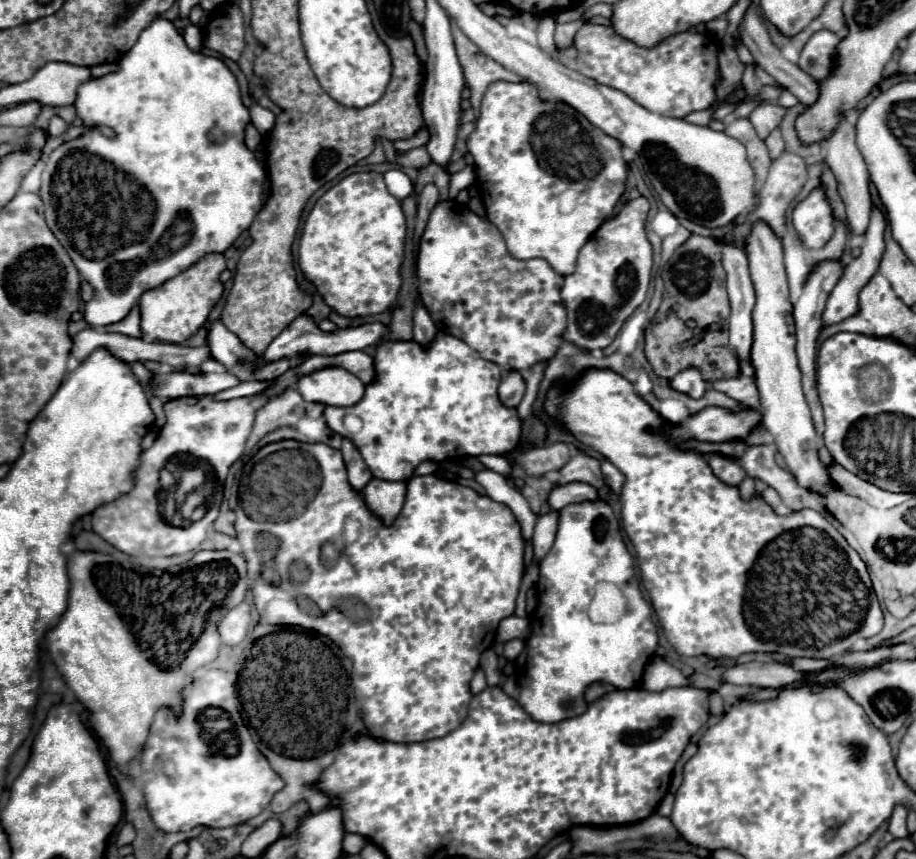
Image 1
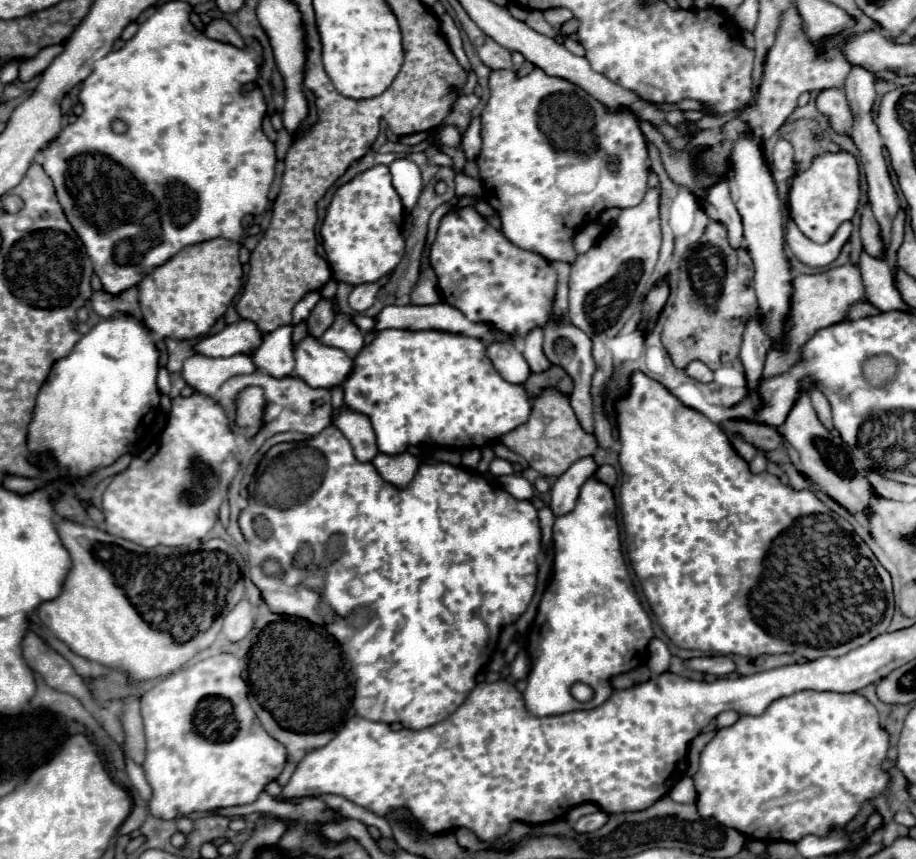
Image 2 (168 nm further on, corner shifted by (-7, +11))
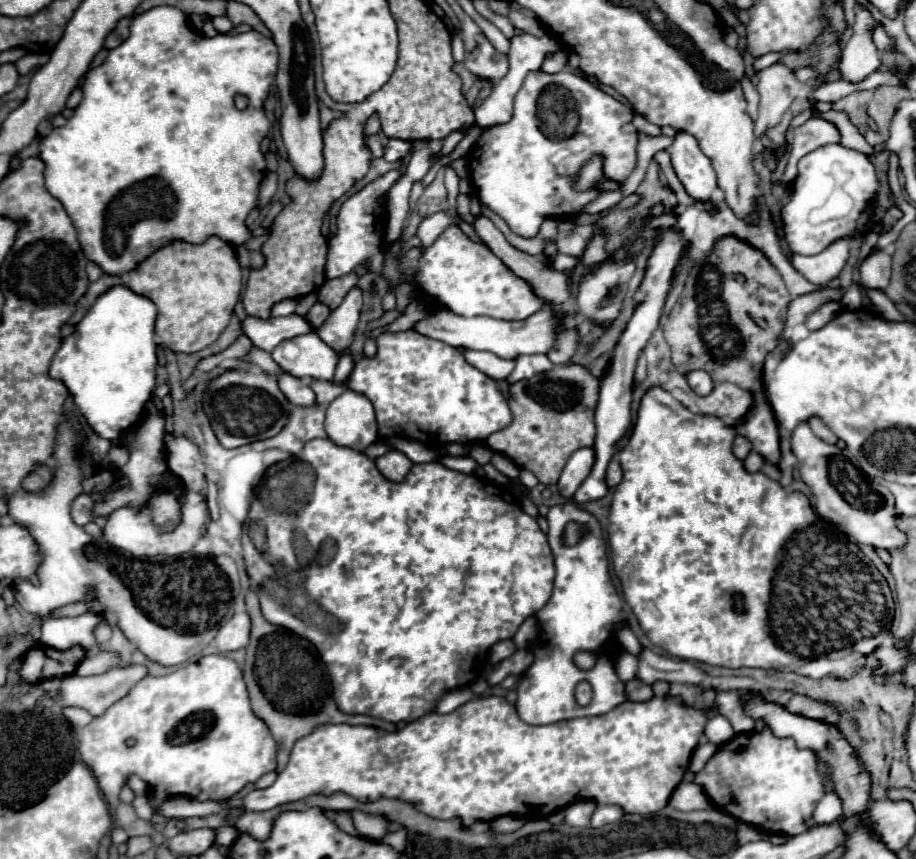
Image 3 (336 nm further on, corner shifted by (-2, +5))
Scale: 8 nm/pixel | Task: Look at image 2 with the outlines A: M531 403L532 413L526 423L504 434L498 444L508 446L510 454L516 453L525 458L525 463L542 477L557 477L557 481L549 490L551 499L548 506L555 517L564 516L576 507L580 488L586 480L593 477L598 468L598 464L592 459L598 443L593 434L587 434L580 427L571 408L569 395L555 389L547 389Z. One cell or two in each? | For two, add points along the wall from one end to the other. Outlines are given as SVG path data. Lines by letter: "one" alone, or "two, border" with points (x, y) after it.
A: two, border (591, 457), (588, 455), (574, 461), (557, 477)

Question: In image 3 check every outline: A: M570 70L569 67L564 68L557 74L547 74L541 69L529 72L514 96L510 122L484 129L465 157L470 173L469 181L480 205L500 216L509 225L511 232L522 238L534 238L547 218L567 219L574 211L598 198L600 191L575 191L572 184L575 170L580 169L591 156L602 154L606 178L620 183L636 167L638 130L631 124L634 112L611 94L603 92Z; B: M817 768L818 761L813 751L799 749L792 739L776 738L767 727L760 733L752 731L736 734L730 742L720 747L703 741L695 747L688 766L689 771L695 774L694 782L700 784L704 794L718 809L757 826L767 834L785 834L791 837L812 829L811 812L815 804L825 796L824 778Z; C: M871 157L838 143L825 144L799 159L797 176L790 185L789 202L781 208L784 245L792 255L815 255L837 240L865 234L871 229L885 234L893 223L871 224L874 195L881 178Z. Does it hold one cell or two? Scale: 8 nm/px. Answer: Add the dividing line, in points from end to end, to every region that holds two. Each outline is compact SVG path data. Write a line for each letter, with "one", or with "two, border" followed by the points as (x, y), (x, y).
A: one
B: two, border (718, 747), (702, 770), (695, 775)
C: one

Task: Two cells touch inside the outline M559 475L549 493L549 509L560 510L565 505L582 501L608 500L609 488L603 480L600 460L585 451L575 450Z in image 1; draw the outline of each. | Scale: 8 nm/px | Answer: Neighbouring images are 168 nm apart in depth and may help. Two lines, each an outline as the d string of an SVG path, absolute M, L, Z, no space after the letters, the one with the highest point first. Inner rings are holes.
M575 450L572 459L559 470L559 475L561 477L557 479L554 487L573 482L589 483L597 488L600 499L608 500L609 488L603 480L600 460L590 457L585 451Z
M573 482L553 487L553 490L549 493L548 506L549 509L560 510L565 505L599 499L599 492L593 485L583 482Z

